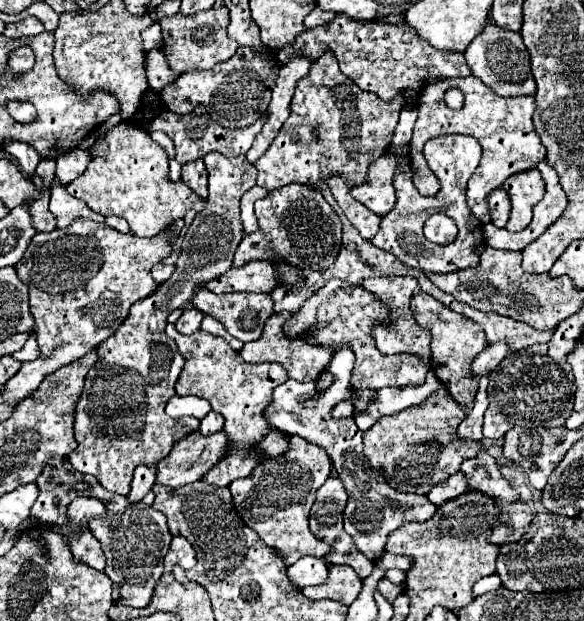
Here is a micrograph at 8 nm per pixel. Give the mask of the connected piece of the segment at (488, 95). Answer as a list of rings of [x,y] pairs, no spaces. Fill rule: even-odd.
[[[467,76],[467,78],[447,78],[437,84],[429,84],[423,88],[419,98],[419,116],[413,128],[411,138],[411,170],[413,170],[413,184],[421,192],[421,196],[435,196],[441,190],[441,184],[437,176],[429,170],[425,156],[423,156],[423,144],[429,138],[445,136],[445,134],[465,134],[477,138],[477,142],[483,148],[483,158],[473,172],[473,176],[467,182],[467,206],[471,214],[481,222],[491,222],[489,218],[489,206],[485,202],[485,196],[501,186],[505,178],[511,174],[523,172],[533,168],[539,160],[545,158],[545,148],[541,146],[535,130],[533,130],[533,110],[535,110],[535,98],[533,96],[517,96],[517,98],[503,98],[495,94],[489,86],[485,86],[479,78]],[[447,88],[459,88],[465,96],[465,104],[459,110],[451,110],[445,104],[445,90]]]

